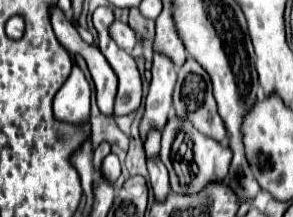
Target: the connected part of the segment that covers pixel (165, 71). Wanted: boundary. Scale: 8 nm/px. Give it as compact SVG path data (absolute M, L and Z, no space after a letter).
M155 53L153 57L153 79L149 85L149 93L145 97L145 113L141 117L139 123L139 135L141 141L145 143L147 135L151 129L163 129L167 119L169 119L169 111L171 111L171 95L173 95L173 87L175 87L175 79L177 79L177 71L175 65L171 63L171 59Z

